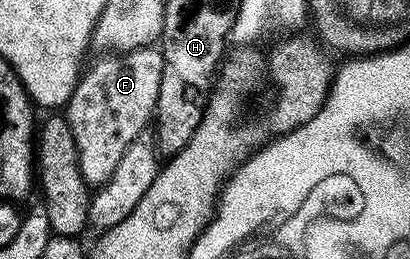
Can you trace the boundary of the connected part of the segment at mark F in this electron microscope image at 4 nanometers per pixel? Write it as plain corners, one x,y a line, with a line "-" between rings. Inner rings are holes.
159,47
108,54
81,75
66,105
66,117
79,151
81,174
90,186
110,179
122,154
149,127
162,86
164,54

